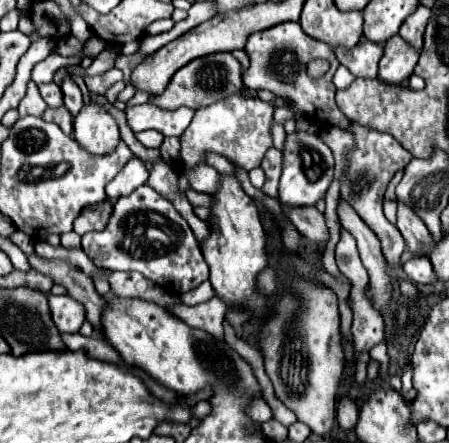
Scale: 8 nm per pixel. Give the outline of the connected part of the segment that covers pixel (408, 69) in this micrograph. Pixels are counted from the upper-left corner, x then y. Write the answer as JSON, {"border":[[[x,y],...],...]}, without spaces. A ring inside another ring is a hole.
{"border":[[[400,36],[388,40],[384,44],[384,56],[378,66],[378,78],[384,84],[406,84],[414,72],[418,56],[420,52],[412,50],[412,46],[408,46]]]}

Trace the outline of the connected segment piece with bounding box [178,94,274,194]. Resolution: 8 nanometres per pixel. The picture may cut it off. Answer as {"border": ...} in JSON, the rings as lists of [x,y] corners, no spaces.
{"border":[[[230,94],[210,106],[198,108],[190,126],[180,136],[180,154],[178,154],[178,190],[186,194],[190,190],[190,172],[198,164],[206,162],[206,154],[214,152],[244,170],[258,168],[266,150],[272,148],[272,114],[274,108],[260,98],[244,98],[240,94]]]}

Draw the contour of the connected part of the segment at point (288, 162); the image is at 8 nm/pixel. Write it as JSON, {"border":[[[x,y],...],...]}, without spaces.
{"border":[[[294,132],[286,136],[286,150],[284,150],[284,170],[280,178],[280,202],[290,208],[302,206],[316,206],[318,200],[324,198],[330,182],[334,178],[334,158],[330,148],[314,134],[308,132]]]}

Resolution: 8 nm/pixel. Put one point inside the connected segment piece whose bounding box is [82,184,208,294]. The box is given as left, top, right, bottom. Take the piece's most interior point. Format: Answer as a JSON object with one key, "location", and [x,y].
{"location":[145,234]}

